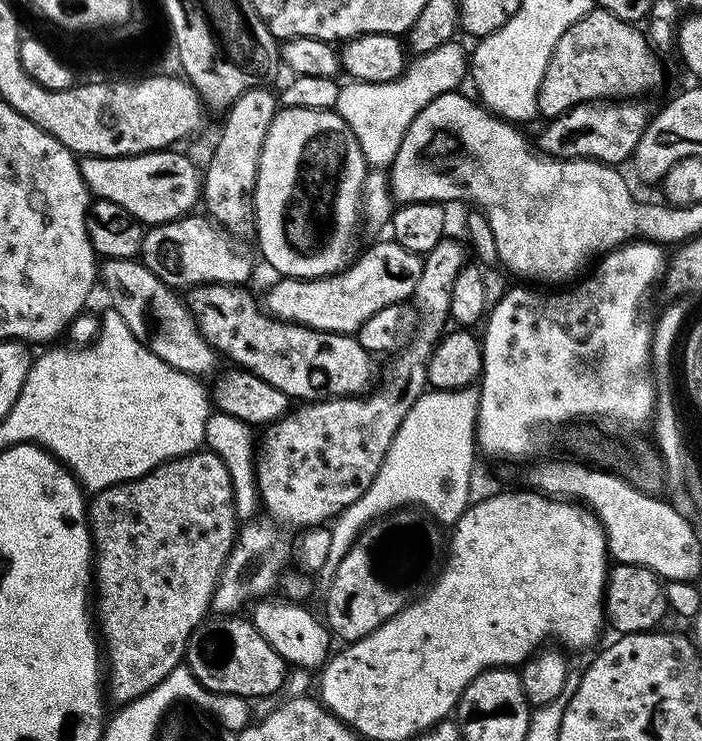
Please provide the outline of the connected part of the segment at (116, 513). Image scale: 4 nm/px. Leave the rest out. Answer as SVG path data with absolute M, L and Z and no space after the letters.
M197 450L188 456L179 456L176 460L167 460L159 464L153 472L147 472L142 478L127 480L121 484L110 486L106 490L95 493L88 504L88 527L92 529L92 546L94 549L94 604L100 607L100 620L104 623L104 636L108 639L106 648L106 696L113 705L128 704L134 698L146 694L170 670L181 667L185 663L184 651L193 630L209 615L212 607L212 595L220 581L220 575L232 543L236 540L238 521L235 514L235 498L232 493L230 472L226 463L218 454L209 450Z

